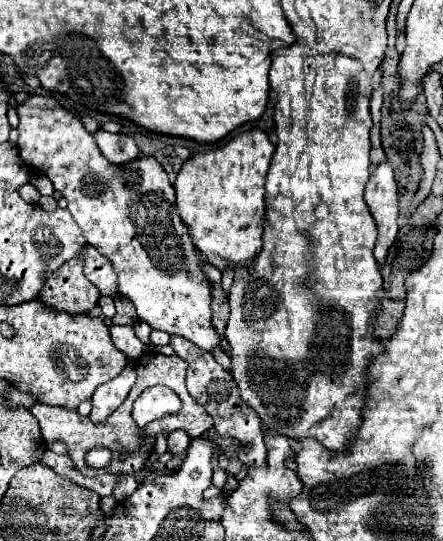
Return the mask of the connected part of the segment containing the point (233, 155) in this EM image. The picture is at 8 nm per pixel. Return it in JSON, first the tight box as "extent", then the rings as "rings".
{"extent":[174,130,274,272],"rings":[[[250,130],[214,148],[212,152],[194,154],[184,162],[174,190],[182,220],[190,228],[192,242],[206,260],[218,270],[252,272],[254,260],[262,250],[266,224],[264,178],[270,168],[274,146],[262,130]]]}

